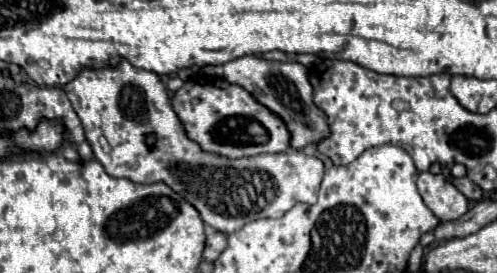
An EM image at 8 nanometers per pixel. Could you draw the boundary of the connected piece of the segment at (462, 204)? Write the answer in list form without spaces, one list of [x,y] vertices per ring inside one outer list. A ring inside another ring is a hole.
[[[429,171],[419,173],[417,187],[425,205],[439,221],[455,221],[469,209],[469,199],[459,193],[443,175],[433,175]]]

